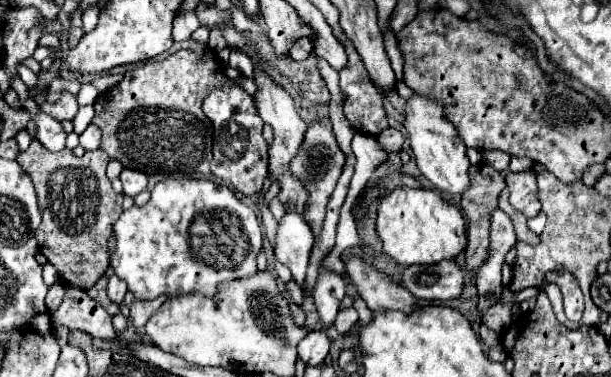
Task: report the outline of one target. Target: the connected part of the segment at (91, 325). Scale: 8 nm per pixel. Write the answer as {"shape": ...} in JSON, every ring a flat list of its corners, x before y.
{"shape":[[69,285,61,305,51,311,53,325,65,325,69,329,79,329,99,339,115,339,115,329,111,325,111,315,95,303,87,291]]}

